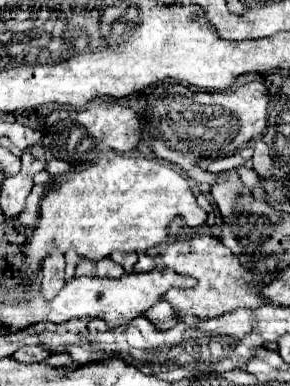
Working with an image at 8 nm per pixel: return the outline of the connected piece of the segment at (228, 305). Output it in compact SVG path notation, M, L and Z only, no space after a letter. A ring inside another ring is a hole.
M171 226L169 238L167 238L167 250L157 254L157 260L163 262L165 268L175 270L181 276L191 276L197 280L193 288L171 288L163 296L163 300L173 306L177 318L193 316L197 320L209 320L209 318L217 318L219 314L233 312L237 308L259 308L265 304L265 300L259 296L259 286L243 284L243 276L247 272L239 264L239 260L233 256L233 252L221 244L221 240L217 240L215 236L205 236L205 234L183 238L181 234L189 234L187 228Z

